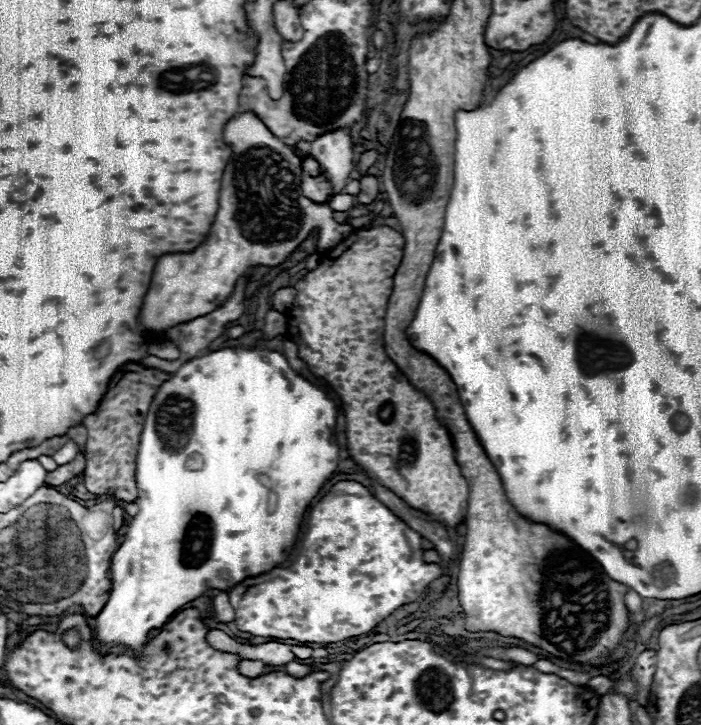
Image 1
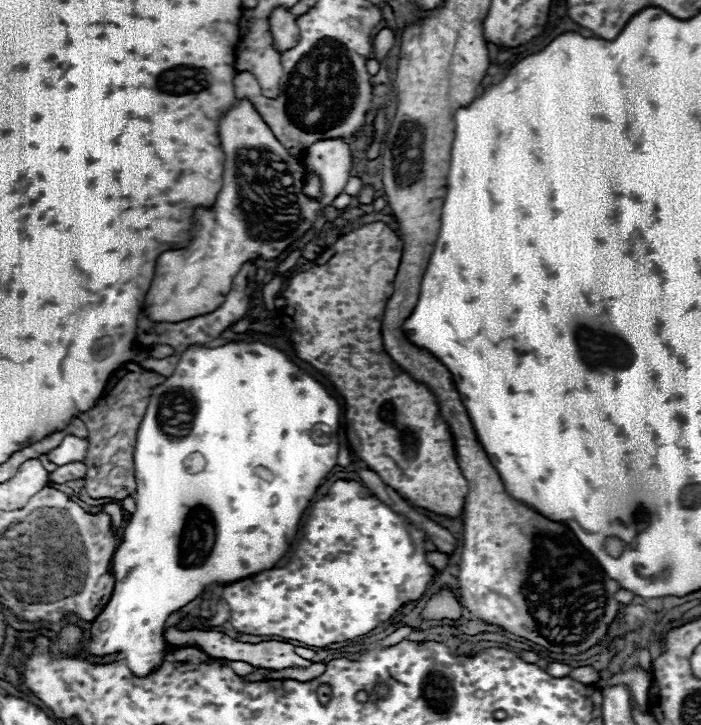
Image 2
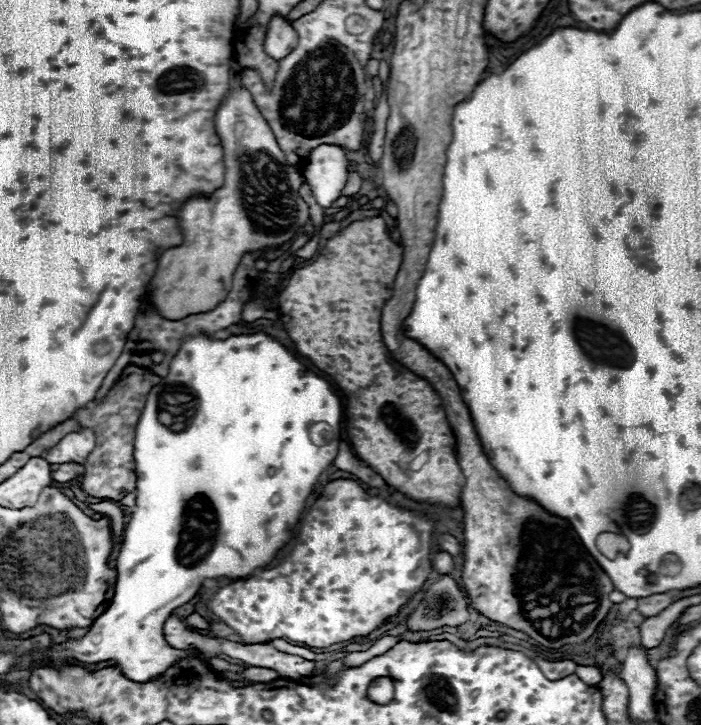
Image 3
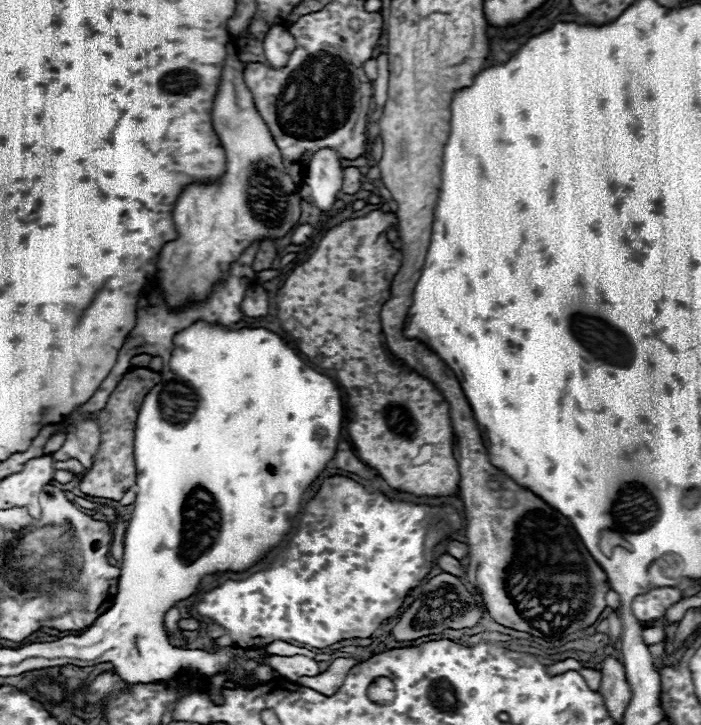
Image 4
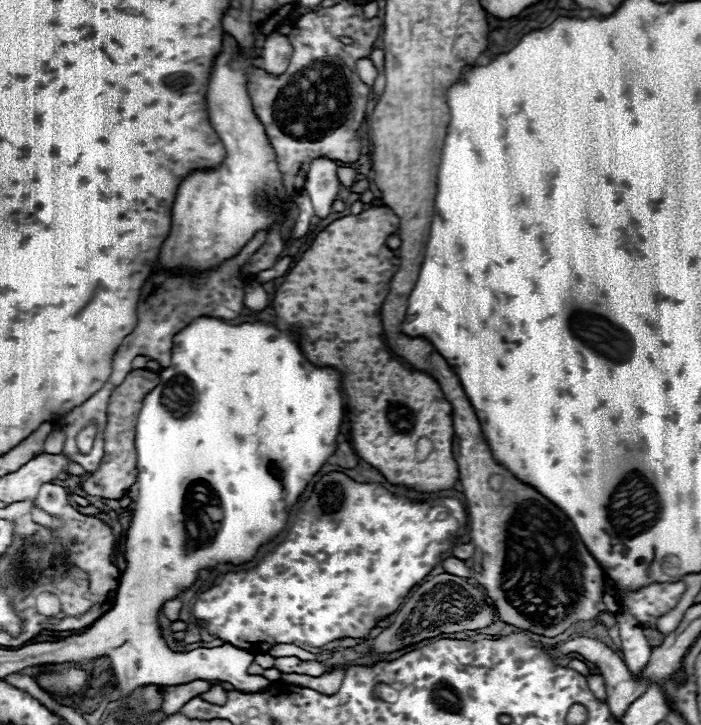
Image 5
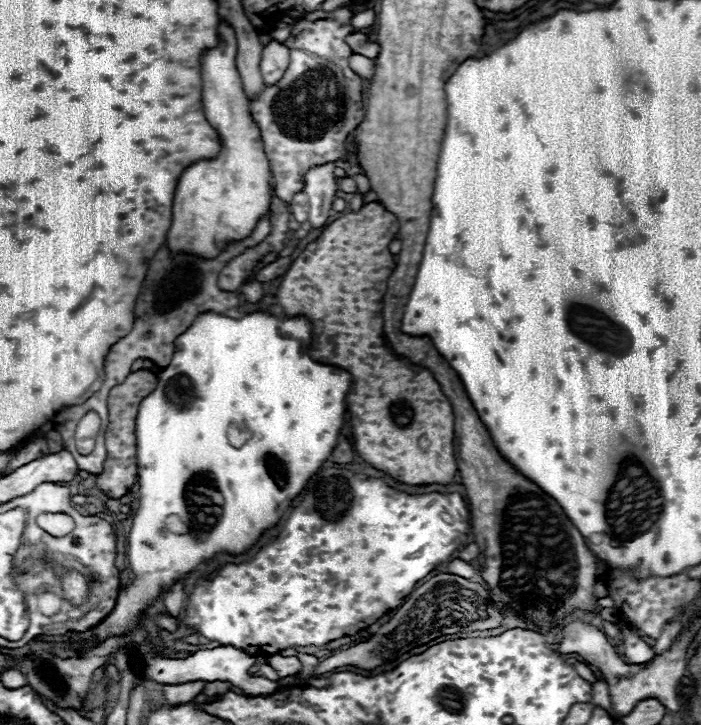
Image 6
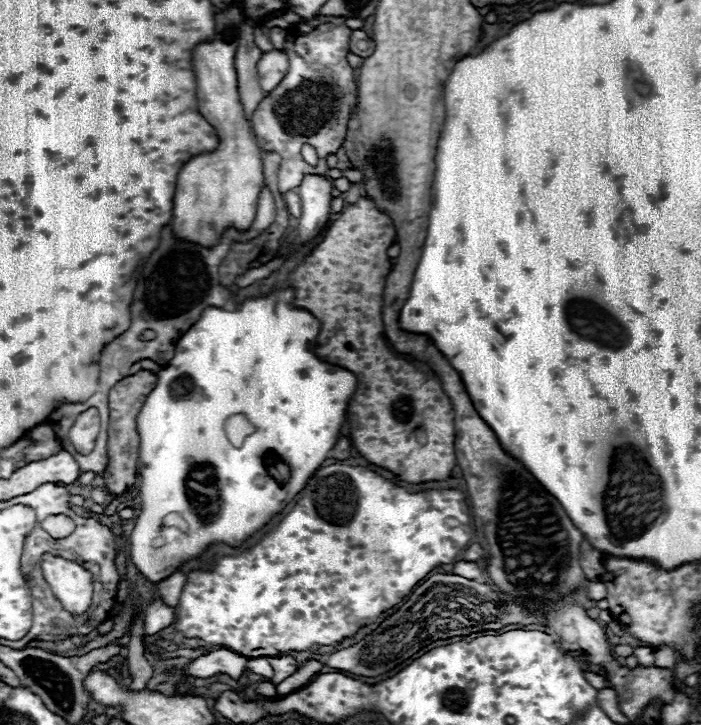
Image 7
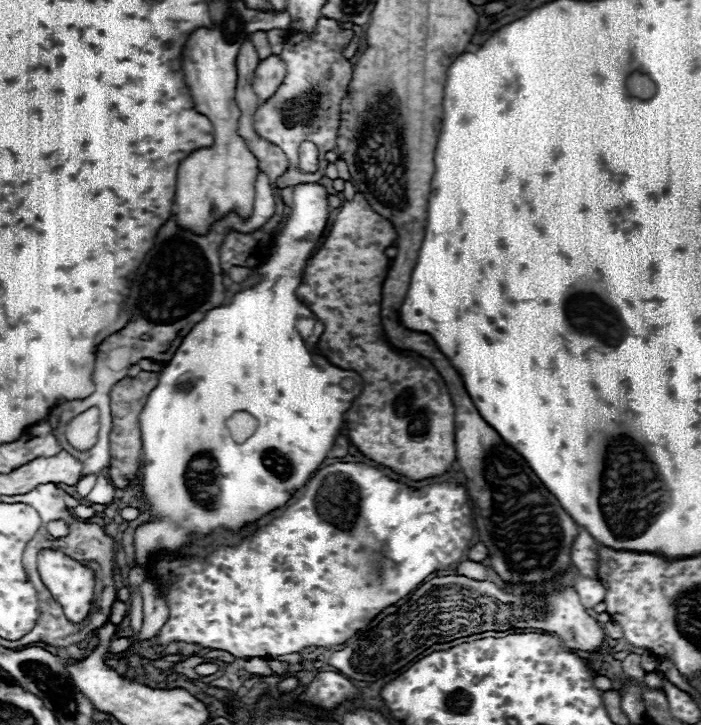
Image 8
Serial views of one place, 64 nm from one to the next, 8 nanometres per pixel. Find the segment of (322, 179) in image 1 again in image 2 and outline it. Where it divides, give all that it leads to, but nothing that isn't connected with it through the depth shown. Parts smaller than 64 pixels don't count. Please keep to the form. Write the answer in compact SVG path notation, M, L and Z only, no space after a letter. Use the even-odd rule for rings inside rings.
M306 176L306 182L304 182L304 194L310 196L310 198L320 198L320 182L316 176Z

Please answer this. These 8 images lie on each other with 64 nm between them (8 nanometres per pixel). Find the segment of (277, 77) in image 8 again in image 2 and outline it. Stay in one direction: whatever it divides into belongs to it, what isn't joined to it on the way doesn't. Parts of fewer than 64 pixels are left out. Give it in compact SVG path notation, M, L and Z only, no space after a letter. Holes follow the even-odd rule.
M276 8L272 12L270 26L272 26L272 46L276 46L276 50L280 50L280 54L284 50L290 50L292 46L296 46L296 42L300 40L300 30L296 26L296 18L284 8Z

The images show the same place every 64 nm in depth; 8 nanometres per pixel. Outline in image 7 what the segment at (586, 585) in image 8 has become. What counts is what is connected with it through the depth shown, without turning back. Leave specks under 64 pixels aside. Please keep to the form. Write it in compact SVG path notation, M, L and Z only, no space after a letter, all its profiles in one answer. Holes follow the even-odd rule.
M588 582L588 586L586 586L586 598L594 600L594 602L604 600L606 598L606 586L602 582Z

